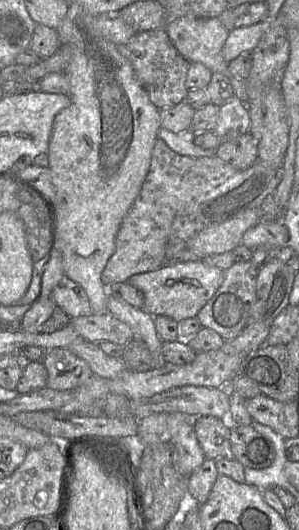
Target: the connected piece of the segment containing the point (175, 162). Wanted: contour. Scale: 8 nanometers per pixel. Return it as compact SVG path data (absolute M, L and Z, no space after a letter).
M157 138L154 143L153 150L152 150L149 172L142 185L142 188L138 197L136 198L134 204L128 211L128 213L126 214L126 216L124 217L120 225L120 228L117 232L116 239L115 239L115 251L112 254L112 256L109 258L104 270L102 271L101 277L102 277L103 283L106 286L110 286L113 283L127 282L132 275L155 271L159 269L166 263L166 246L170 239L180 238L184 241L187 241L188 239L192 238L194 235L199 233L200 231L212 225L218 225L219 223L225 222L233 218L237 214L241 214L244 211L249 210L251 208L259 208L262 202L265 200L265 198L269 194L274 192L274 190L280 183L281 178L282 178L282 167L274 168L269 163L265 161L261 161L259 159L251 167L245 170L238 170L217 156L191 157L191 156L180 155L174 152L164 140Z

